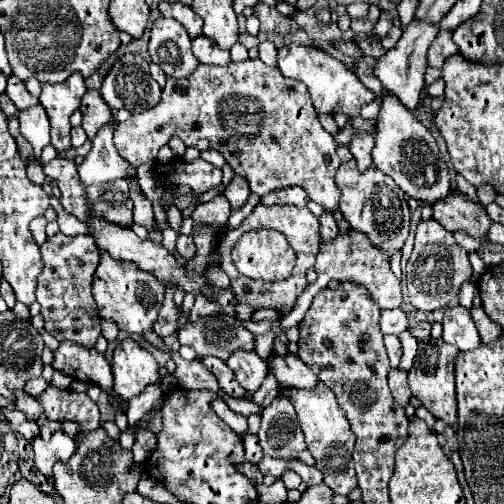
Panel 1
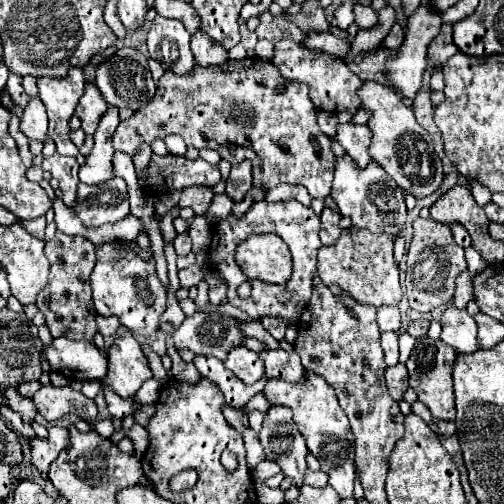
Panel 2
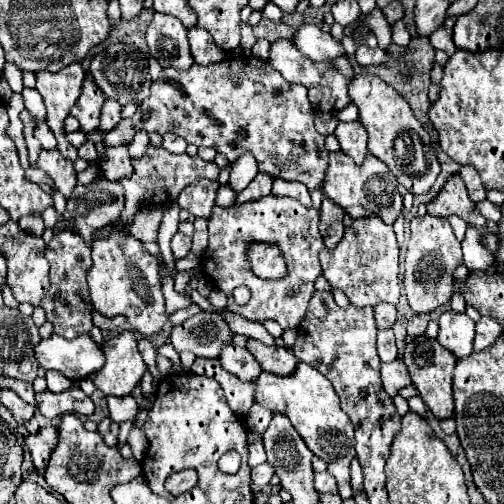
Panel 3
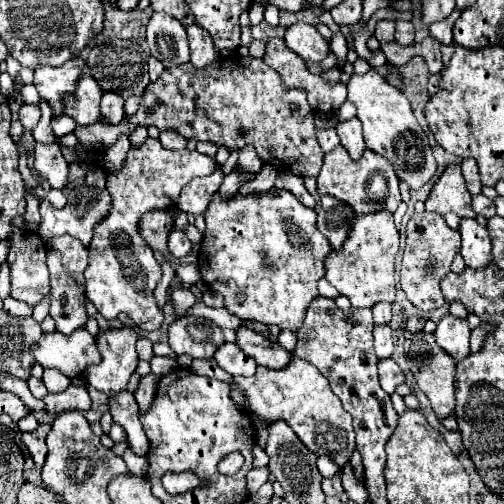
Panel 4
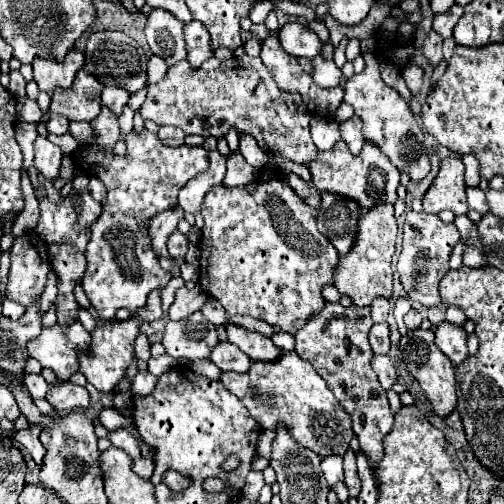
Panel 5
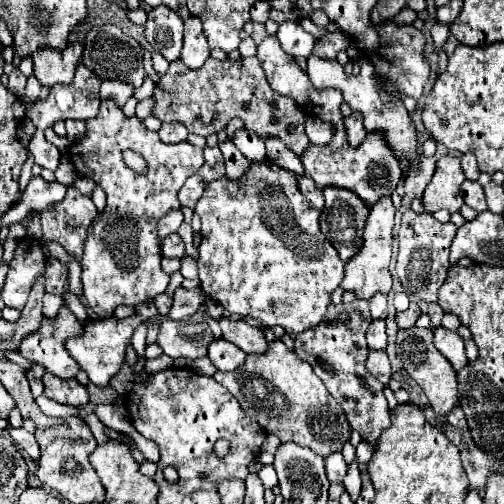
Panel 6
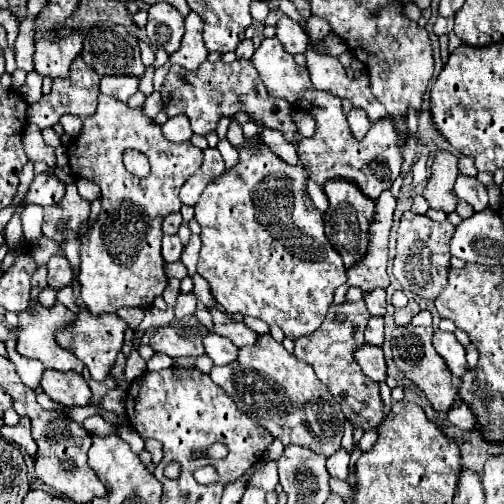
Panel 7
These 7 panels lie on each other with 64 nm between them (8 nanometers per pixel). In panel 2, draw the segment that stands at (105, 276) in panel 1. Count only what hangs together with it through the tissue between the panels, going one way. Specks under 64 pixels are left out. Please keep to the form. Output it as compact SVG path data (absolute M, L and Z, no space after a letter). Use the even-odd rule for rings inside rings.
M114 242L100 244L90 286L94 308L100 316L118 316L128 330L140 336L152 336L160 328L160 316L166 312L166 290L156 276L154 260L144 260L132 248L122 248Z

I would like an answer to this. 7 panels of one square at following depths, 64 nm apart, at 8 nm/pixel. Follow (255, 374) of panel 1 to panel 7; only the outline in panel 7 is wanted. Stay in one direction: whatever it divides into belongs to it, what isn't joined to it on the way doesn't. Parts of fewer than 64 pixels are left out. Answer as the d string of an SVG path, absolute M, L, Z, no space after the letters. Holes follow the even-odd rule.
M208 332L204 336L204 348L206 348L206 354L214 360L214 364L218 366L224 366L224 364L230 364L232 360L236 360L238 356L238 348L226 340L224 336L218 336L214 332Z

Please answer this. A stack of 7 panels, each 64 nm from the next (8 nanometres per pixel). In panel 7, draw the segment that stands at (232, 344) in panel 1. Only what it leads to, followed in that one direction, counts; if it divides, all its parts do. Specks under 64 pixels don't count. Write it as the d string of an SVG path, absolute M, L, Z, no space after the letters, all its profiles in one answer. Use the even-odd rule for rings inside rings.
M186 316L182 320L174 320L168 326L156 330L150 338L150 346L154 352L162 352L168 356L202 356L204 346L202 338L206 336L206 326L202 326L196 316Z

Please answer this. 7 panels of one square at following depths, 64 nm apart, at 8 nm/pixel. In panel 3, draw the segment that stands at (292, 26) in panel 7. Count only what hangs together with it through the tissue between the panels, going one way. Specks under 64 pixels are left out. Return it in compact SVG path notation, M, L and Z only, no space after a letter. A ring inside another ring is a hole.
M312 24L298 26L292 36L292 44L312 62L332 60L344 52L344 48L330 34L322 32L318 26Z

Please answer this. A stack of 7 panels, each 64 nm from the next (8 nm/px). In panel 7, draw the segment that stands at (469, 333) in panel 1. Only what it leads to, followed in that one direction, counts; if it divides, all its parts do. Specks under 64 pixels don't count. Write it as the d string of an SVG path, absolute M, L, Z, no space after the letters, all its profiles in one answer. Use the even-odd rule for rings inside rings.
M436 330L436 332L434 332L434 348L436 348L436 352L444 358L444 362L448 364L452 376L460 380L460 378L466 374L468 366L466 366L464 346L456 340L456 336L450 334L450 332Z

